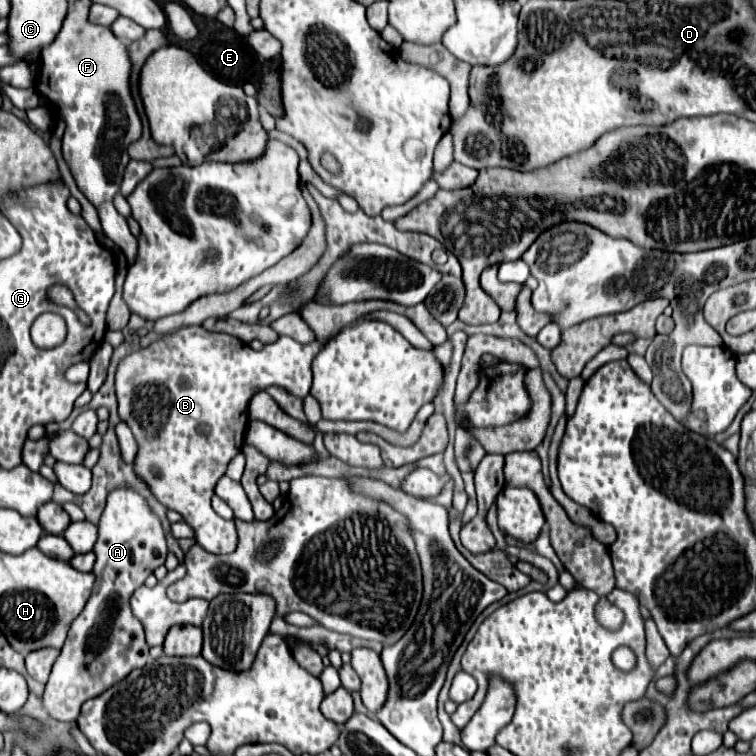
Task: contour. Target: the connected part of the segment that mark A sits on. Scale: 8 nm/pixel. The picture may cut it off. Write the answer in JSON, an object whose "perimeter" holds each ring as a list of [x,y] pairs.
{"perimeter":[[[128,488],[110,492],[98,522],[98,540],[92,552],[96,554],[92,572],[96,576],[94,592],[70,626],[66,644],[52,666],[42,698],[48,714],[62,722],[76,720],[86,700],[102,694],[134,668],[142,668],[148,662],[148,644],[140,620],[130,612],[130,596],[164,564],[168,554],[160,520],[152,514],[146,500]]]}

